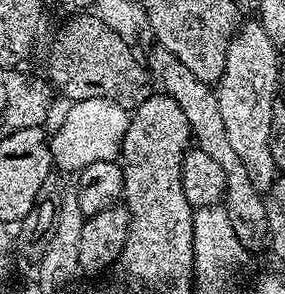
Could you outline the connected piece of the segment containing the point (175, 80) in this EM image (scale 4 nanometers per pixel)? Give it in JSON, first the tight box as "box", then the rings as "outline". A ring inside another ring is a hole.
{"box":[145,45,269,252],"outline":[[[158,45],[152,48],[147,59],[145,55],[145,63],[150,74],[158,82],[160,79],[163,82],[162,90],[166,95],[173,97],[173,101],[181,105],[181,113],[185,113],[185,121],[189,121],[194,146],[200,151],[209,153],[209,157],[213,157],[213,161],[217,161],[217,165],[221,165],[221,170],[225,173],[225,189],[221,206],[229,215],[237,241],[243,246],[244,252],[259,251],[262,247],[264,250],[269,243],[267,237],[269,217],[265,217],[264,196],[255,188],[253,181],[249,181],[249,173],[246,172],[245,165],[241,165],[241,160],[237,158],[229,137],[225,137],[225,121],[221,117],[218,94],[208,84],[193,77],[193,73],[189,73],[189,69],[185,69],[185,65],[181,65],[181,61],[177,61],[177,57],[169,53],[169,49]]]}

